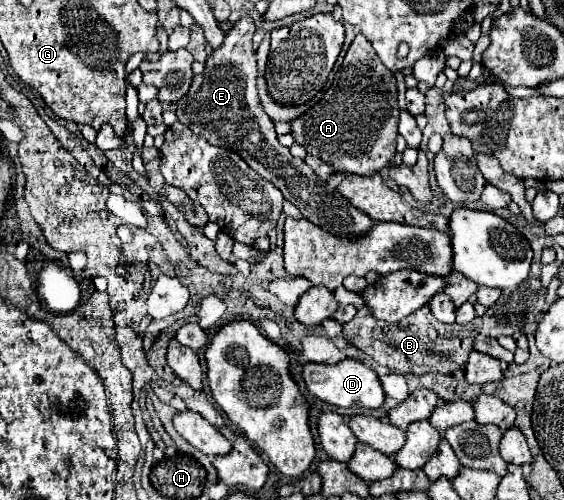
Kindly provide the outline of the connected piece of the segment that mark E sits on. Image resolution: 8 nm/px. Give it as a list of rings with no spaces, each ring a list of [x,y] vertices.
[[[228,32],[222,48],[214,50],[208,58],[204,74],[194,76],[188,94],[176,102],[178,120],[194,134],[206,138],[210,144],[242,154],[242,160],[264,180],[280,188],[284,198],[292,202],[312,224],[340,238],[362,238],[362,234],[366,234],[376,222],[364,212],[356,210],[338,190],[328,188],[324,180],[316,178],[304,160],[292,158],[288,148],[278,144],[274,124],[262,110],[256,90],[252,34],[254,32]]]

